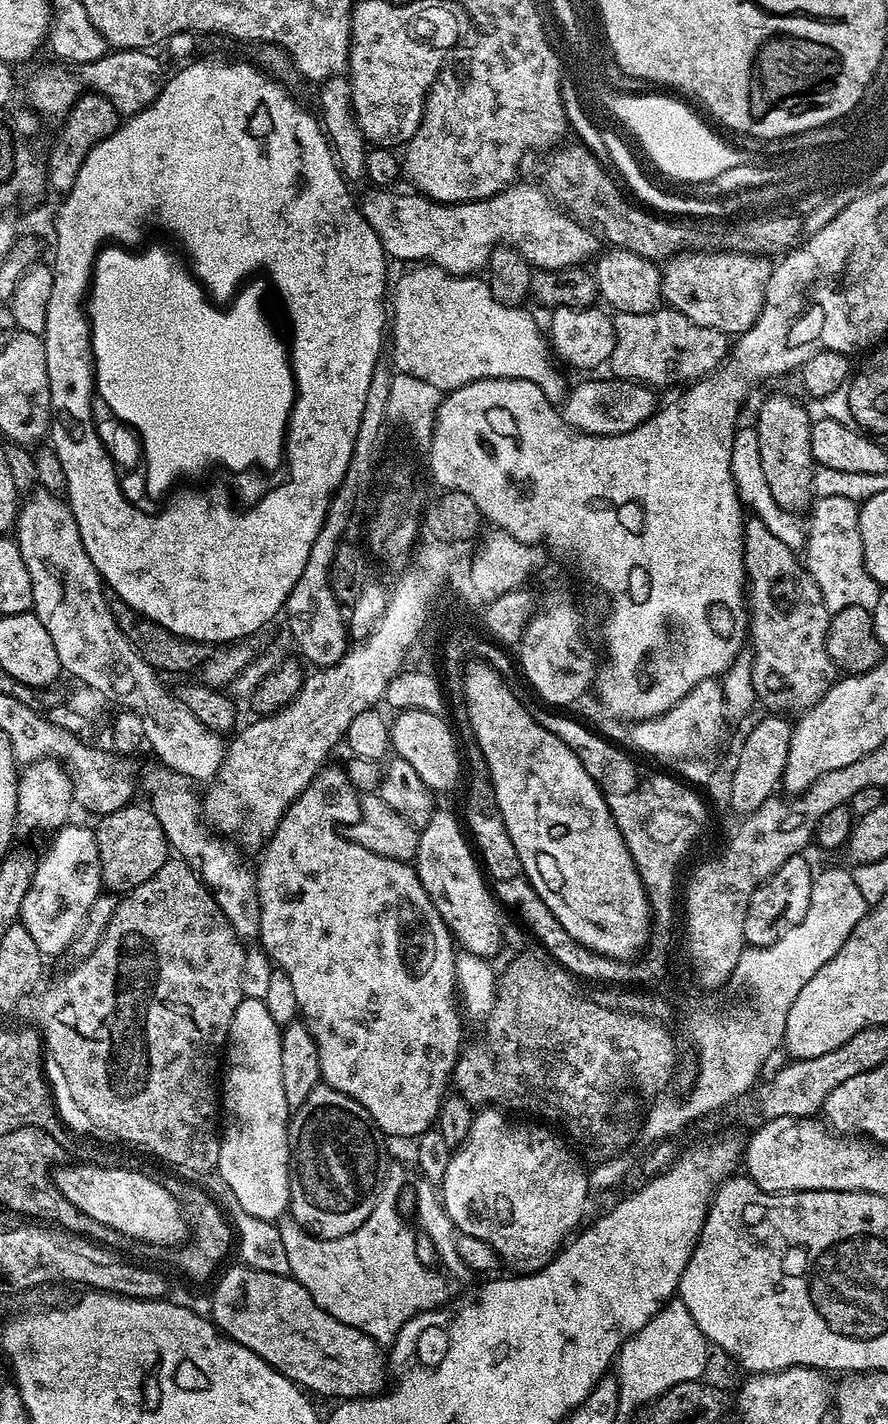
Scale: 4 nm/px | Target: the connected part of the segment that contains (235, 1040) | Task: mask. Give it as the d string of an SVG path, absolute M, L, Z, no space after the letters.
M245 998L228 1027L226 1045L226 1068L228 1073L222 1076L222 1112L228 1115L228 1125L223 1125L220 1142L220 1162L218 1173L224 1179L224 1188L234 1193L242 1210L259 1220L279 1221L290 1208L290 1190L292 1177L288 1158L288 1121L290 1109L286 1102L286 1093L282 1090L282 1038L281 1025L270 1018L263 999Z

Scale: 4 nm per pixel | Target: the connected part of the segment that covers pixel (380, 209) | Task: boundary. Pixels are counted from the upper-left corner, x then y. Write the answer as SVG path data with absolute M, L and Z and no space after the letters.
M521 182L513 183L511 186L504 189L503 192L497 192L494 196L489 196L487 200L469 200L467 204L441 204L434 200L429 200L427 196L423 194L411 194L412 196L403 196L402 193L396 192L397 190L372 190L372 193L365 198L364 204L362 200L362 211L364 217L368 220L370 227L376 231L380 244L383 246L385 253L393 261L396 260L412 260L408 262L431 262L436 265L437 268L445 268L451 276L471 276L479 273L487 265L488 260L491 258L491 254L495 248L501 245L508 245L509 248L513 248L514 251L521 256L522 259L528 261L533 269L539 270L542 268L570 268L573 266L583 265L584 260L591 261L593 257L597 255L596 252L596 240L598 236L593 229L583 225L575 216L568 215L543 187L537 186L535 188L532 184L520 184Z

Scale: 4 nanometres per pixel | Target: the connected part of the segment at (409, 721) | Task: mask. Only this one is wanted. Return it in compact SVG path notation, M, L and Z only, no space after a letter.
M405 708L395 713L396 721L391 721L392 748L399 759L410 762L422 782L430 786L433 793L441 794L456 784L460 776L460 756L456 753L456 740L448 729L445 717L441 714L430 714L426 710Z

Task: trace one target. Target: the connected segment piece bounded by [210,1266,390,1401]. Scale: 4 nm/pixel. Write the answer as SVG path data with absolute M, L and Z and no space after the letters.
M247 1266L239 1267L230 1269L224 1277L221 1275L215 1281L217 1284L212 1292L210 1316L221 1332L258 1354L272 1368L280 1369L301 1388L313 1388L320 1396L340 1396L336 1398L346 1401L375 1396L385 1391L390 1380L390 1369L386 1363L385 1349L381 1345L354 1330L354 1326L346 1326L338 1322L338 1318L326 1314L326 1310L322 1310L322 1306L318 1306L312 1295L291 1275L266 1274Z

